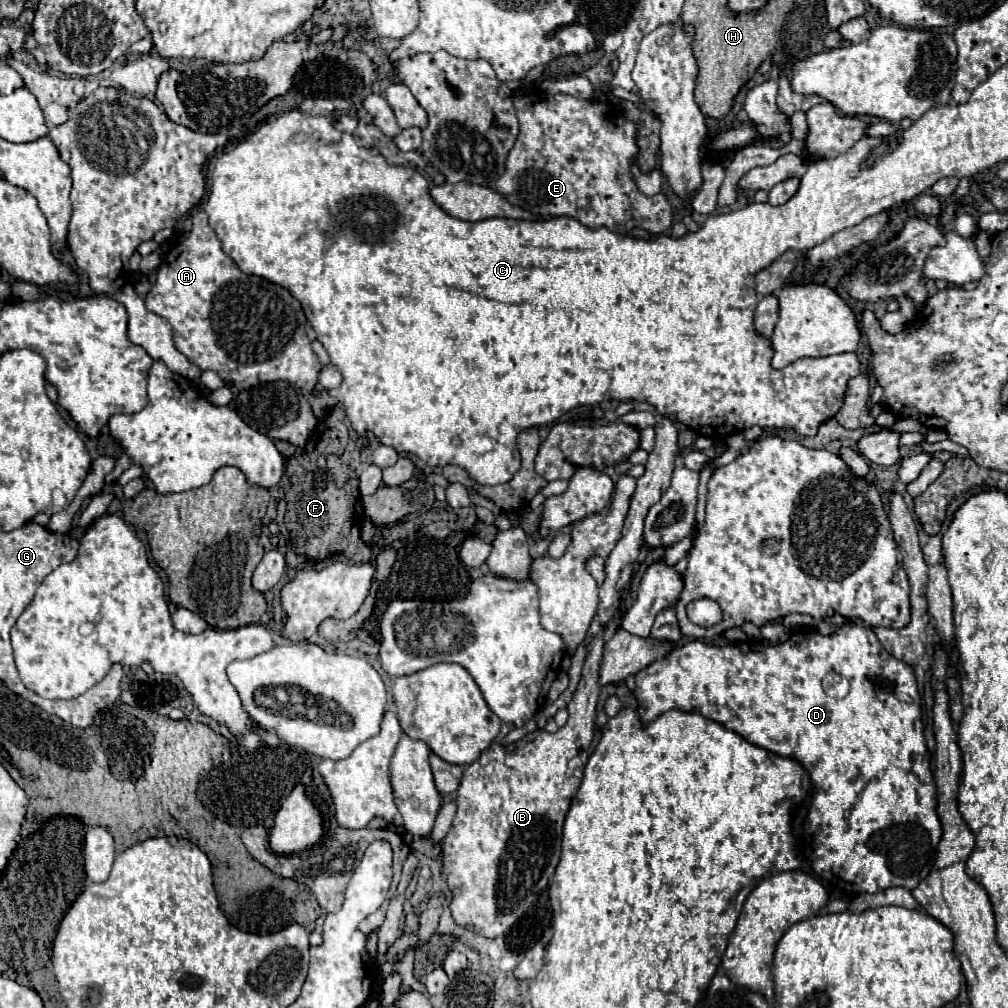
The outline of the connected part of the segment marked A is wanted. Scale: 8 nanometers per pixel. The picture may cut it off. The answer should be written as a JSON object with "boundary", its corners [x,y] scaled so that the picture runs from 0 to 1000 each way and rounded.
{"boundary":[[[202,210],[190,214],[188,234],[175,242],[157,266],[155,280],[143,296],[147,308],[165,315],[173,329],[173,343],[198,367],[212,367],[236,387],[244,387],[256,379],[284,377],[296,381],[302,391],[310,389],[315,381],[319,361],[312,351],[304,333],[304,313],[298,300],[280,284],[266,280],[258,274],[242,272],[232,258],[220,250],[214,230],[208,226]]]}

